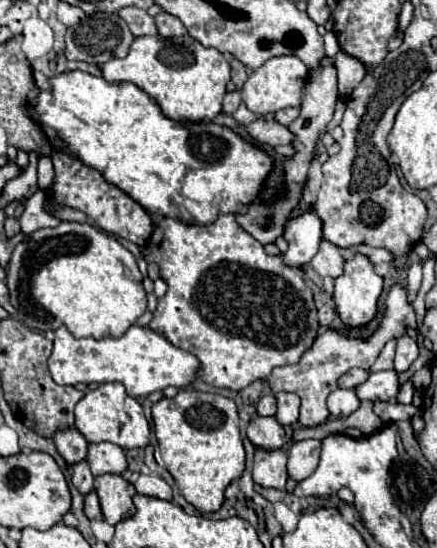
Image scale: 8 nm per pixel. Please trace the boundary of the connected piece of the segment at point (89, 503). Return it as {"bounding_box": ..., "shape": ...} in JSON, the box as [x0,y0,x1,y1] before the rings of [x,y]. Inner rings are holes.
{"bounding_box":[84,492,102,520],"shape":[[[90,492],[84,500],[84,514],[88,520],[98,520],[102,518],[102,512],[100,512],[100,502],[98,502],[98,496],[94,492]]]}

